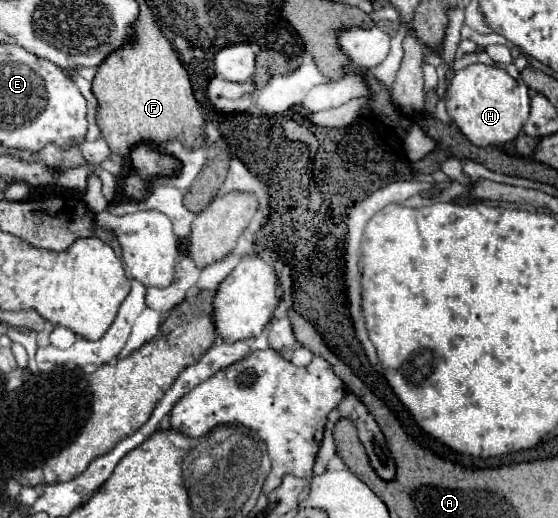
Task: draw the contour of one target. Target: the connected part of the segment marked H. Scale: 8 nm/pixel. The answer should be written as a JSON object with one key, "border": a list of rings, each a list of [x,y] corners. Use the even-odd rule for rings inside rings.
{"border":[[[472,64],[454,74],[446,90],[446,108],[460,132],[476,146],[504,144],[514,140],[530,111],[529,88],[514,80],[504,68]]]}

